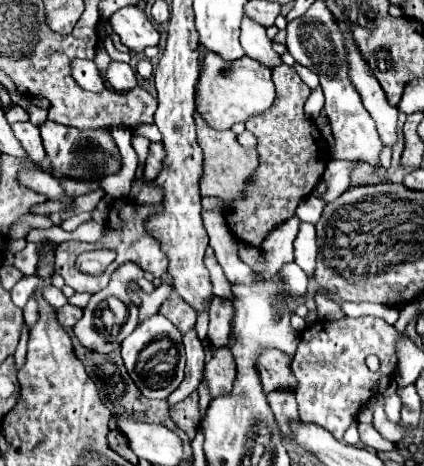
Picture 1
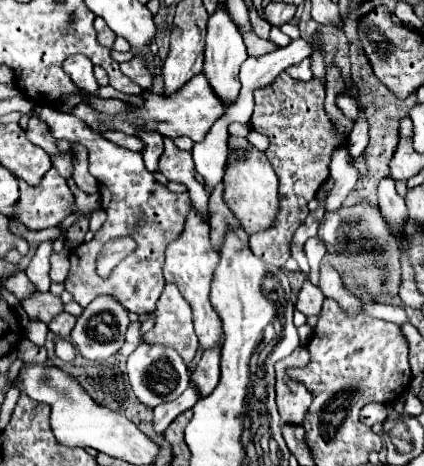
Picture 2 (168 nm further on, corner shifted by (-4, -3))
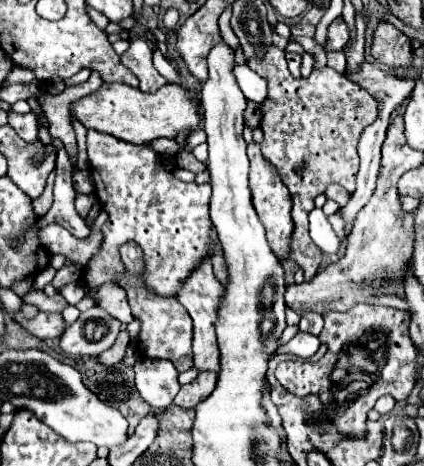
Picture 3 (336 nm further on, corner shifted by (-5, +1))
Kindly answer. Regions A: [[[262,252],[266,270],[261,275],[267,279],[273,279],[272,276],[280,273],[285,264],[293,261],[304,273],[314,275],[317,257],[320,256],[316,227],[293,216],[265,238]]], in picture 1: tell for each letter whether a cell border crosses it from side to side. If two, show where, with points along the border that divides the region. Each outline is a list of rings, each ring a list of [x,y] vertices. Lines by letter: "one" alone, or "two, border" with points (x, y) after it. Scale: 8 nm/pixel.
A: two, border (301, 222), (292, 242), (294, 260)

